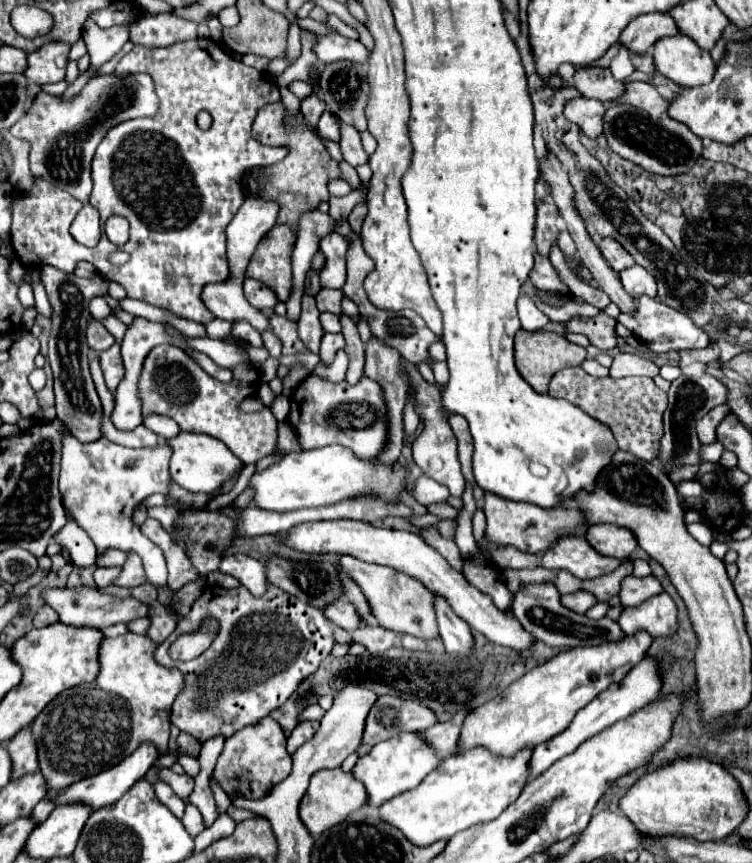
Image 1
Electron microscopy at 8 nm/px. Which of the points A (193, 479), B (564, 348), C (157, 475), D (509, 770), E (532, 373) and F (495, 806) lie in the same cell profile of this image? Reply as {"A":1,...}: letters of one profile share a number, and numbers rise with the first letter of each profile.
{"A":1,"B":2,"C":3,"D":4,"E":2,"F":4}

